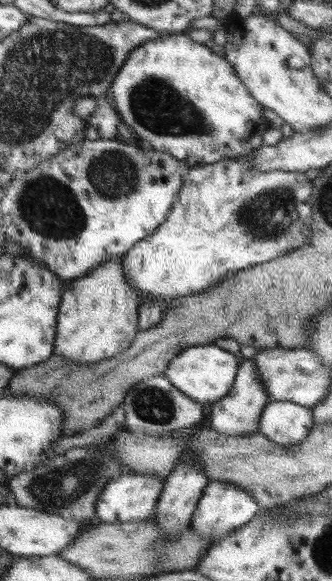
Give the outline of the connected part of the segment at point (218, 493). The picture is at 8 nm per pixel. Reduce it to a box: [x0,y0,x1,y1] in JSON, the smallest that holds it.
[190,481,260,543]

